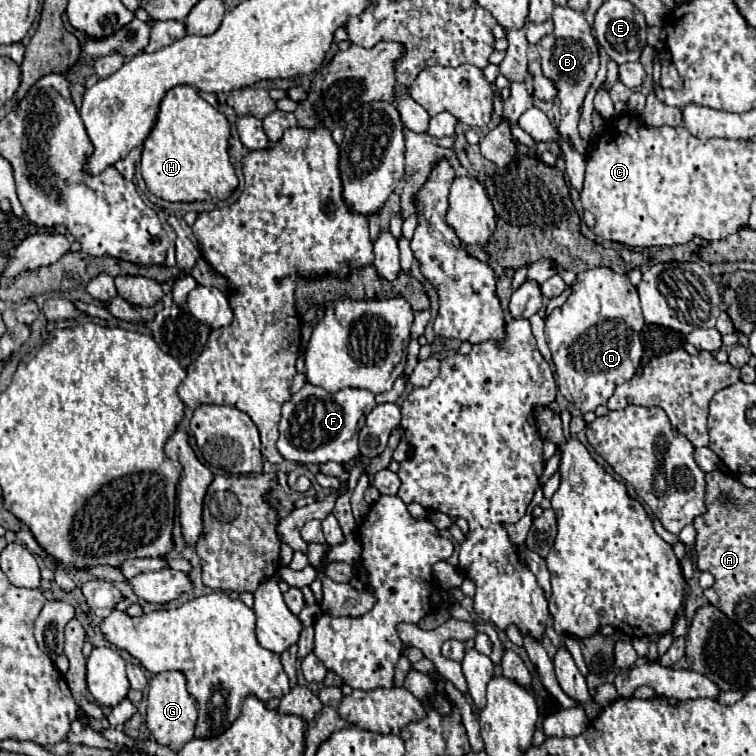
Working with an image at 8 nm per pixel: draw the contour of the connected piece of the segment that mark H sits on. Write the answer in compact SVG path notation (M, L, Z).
M192 86L172 88L158 112L158 120L144 140L142 178L148 190L168 202L220 202L238 188L236 170L228 154L230 124Z

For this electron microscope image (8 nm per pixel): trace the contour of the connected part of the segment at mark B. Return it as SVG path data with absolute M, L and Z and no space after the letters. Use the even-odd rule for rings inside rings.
M556 6L554 10L554 44L550 48L544 48L538 44L540 50L540 60L542 60L542 72L548 80L554 82L556 92L558 92L558 102L560 102L560 122L558 122L558 132L560 136L570 136L574 138L576 150L580 154L588 154L590 144L584 142L578 136L578 120L580 120L580 108L584 102L584 96L588 88L592 86L596 72L600 68L600 56L598 56L598 44L592 36L592 28L586 22L582 12L576 12L572 8L562 8Z

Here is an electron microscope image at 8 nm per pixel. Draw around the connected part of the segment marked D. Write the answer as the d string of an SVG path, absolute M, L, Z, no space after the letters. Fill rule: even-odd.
M606 266L580 272L570 298L560 308L554 308L546 316L546 340L552 352L552 362L556 368L554 374L560 394L568 402L572 402L572 406L578 408L582 414L594 412L596 406L606 404L608 398L614 394L614 388L628 382L634 376L636 368L640 366L642 328L644 328L644 318L638 302L638 292L630 284L626 274L616 274Z

